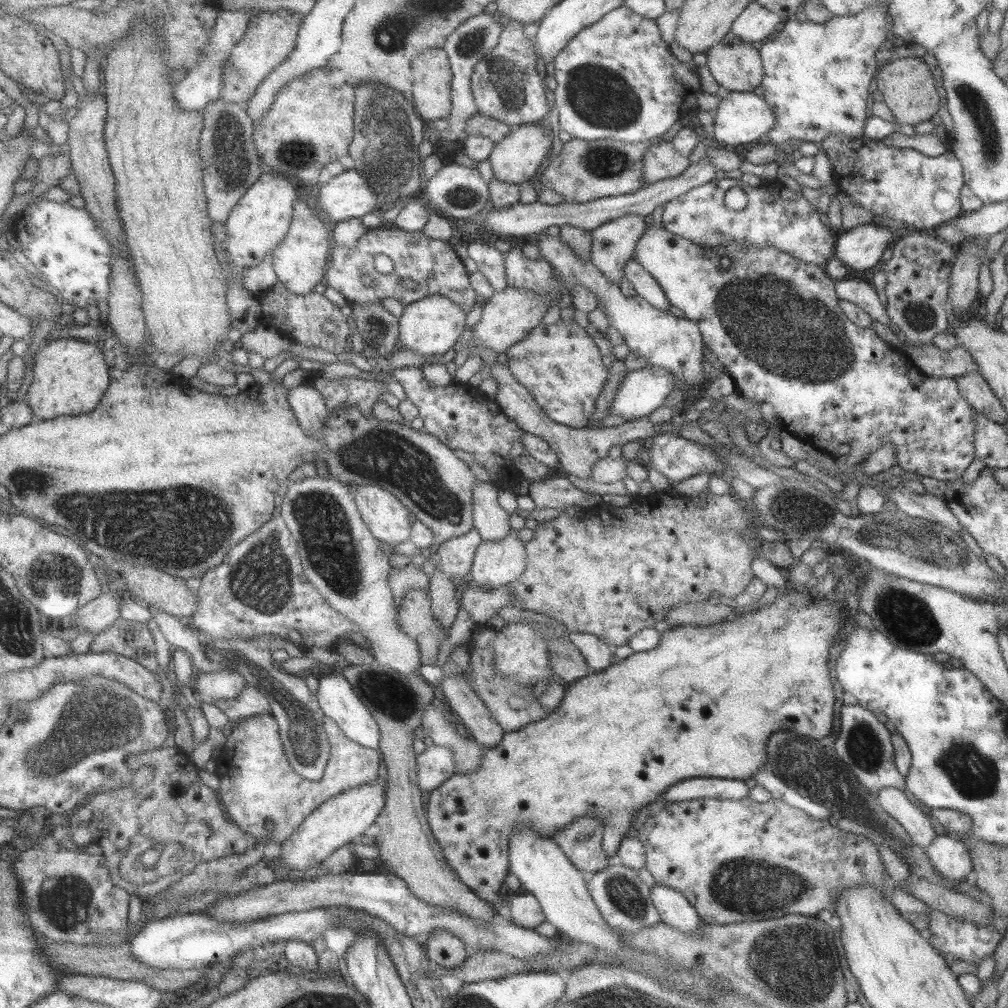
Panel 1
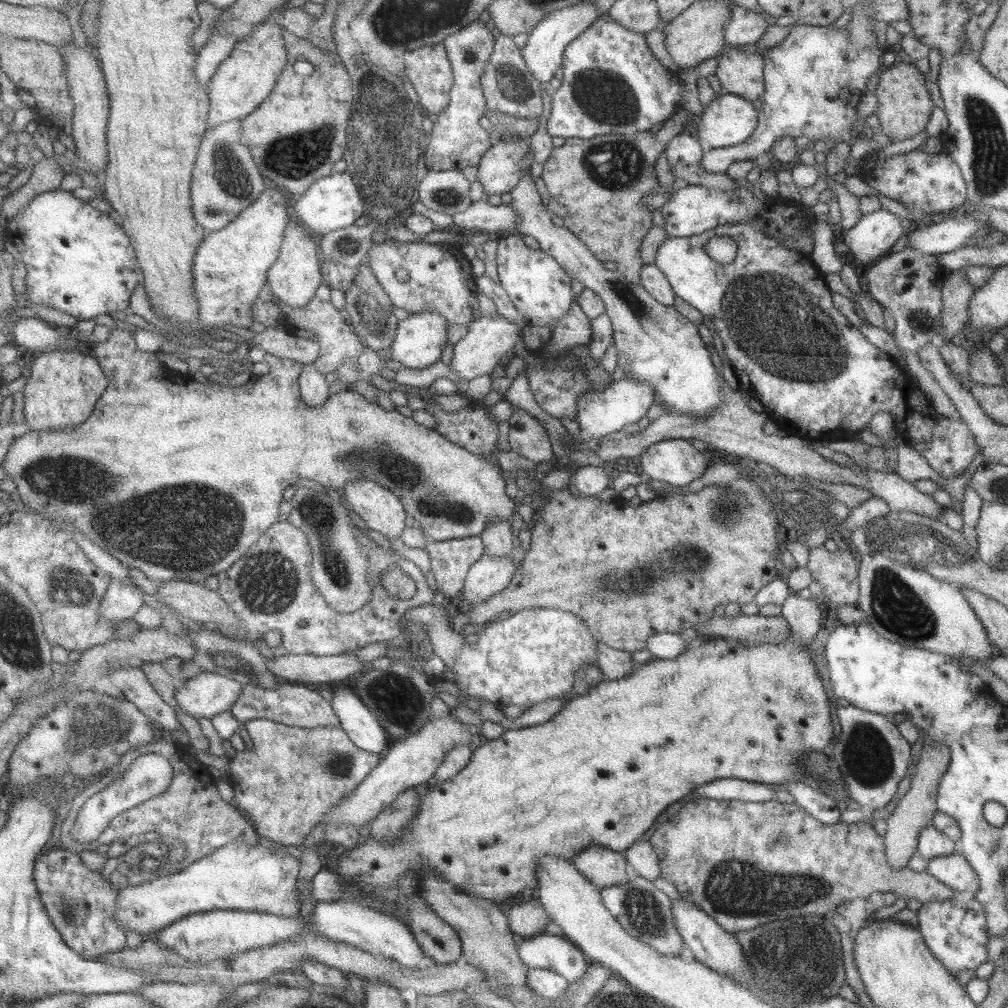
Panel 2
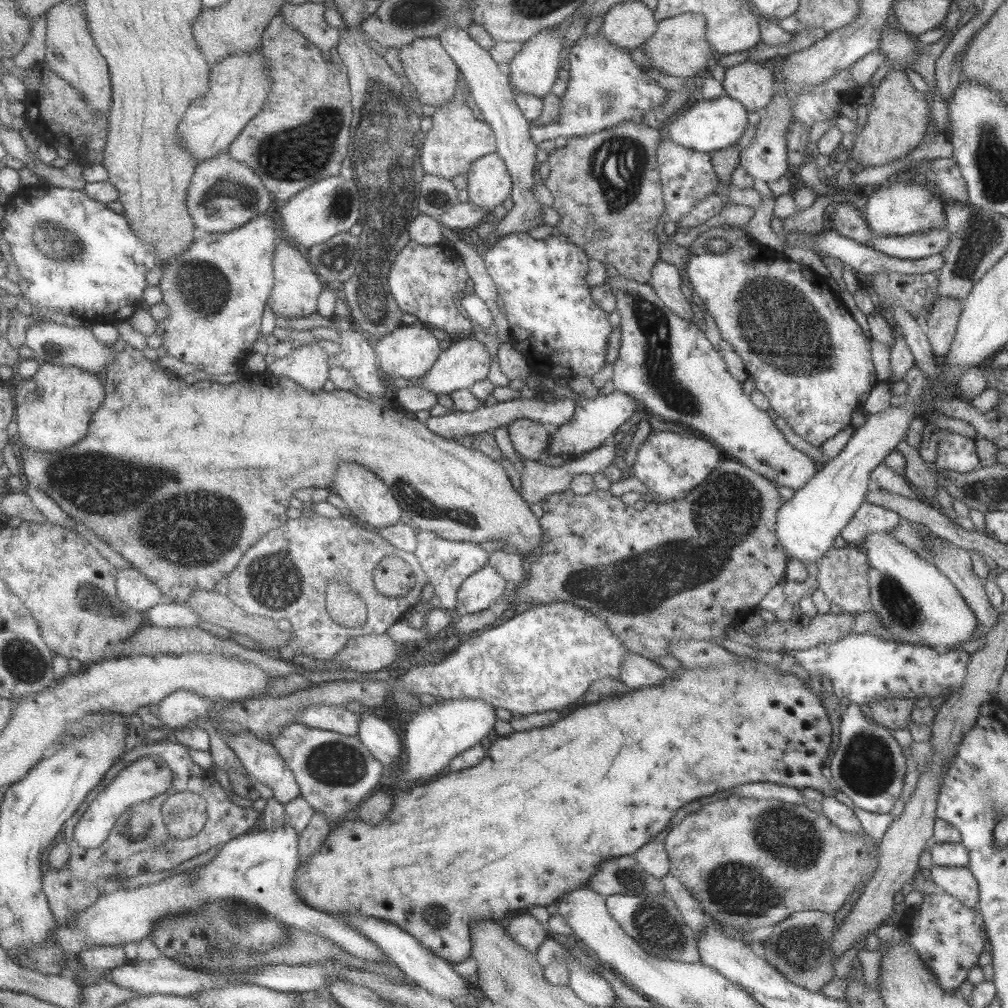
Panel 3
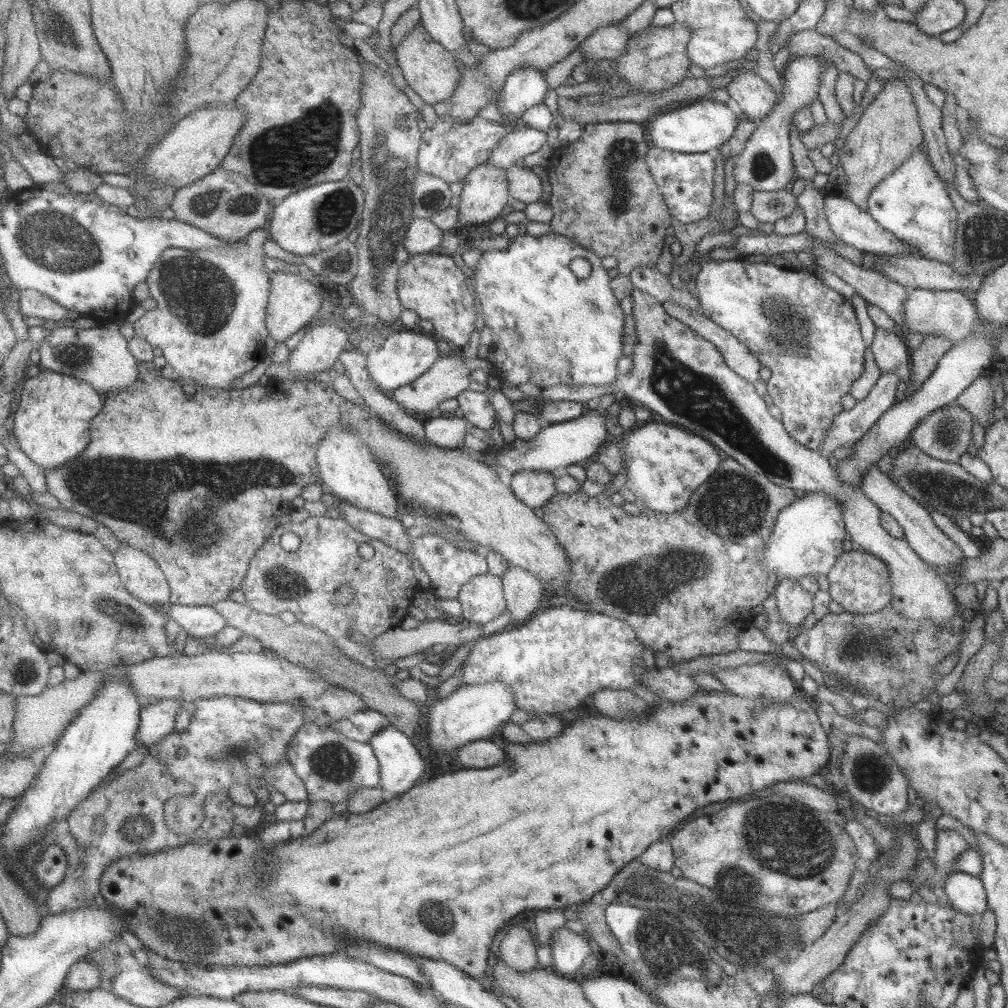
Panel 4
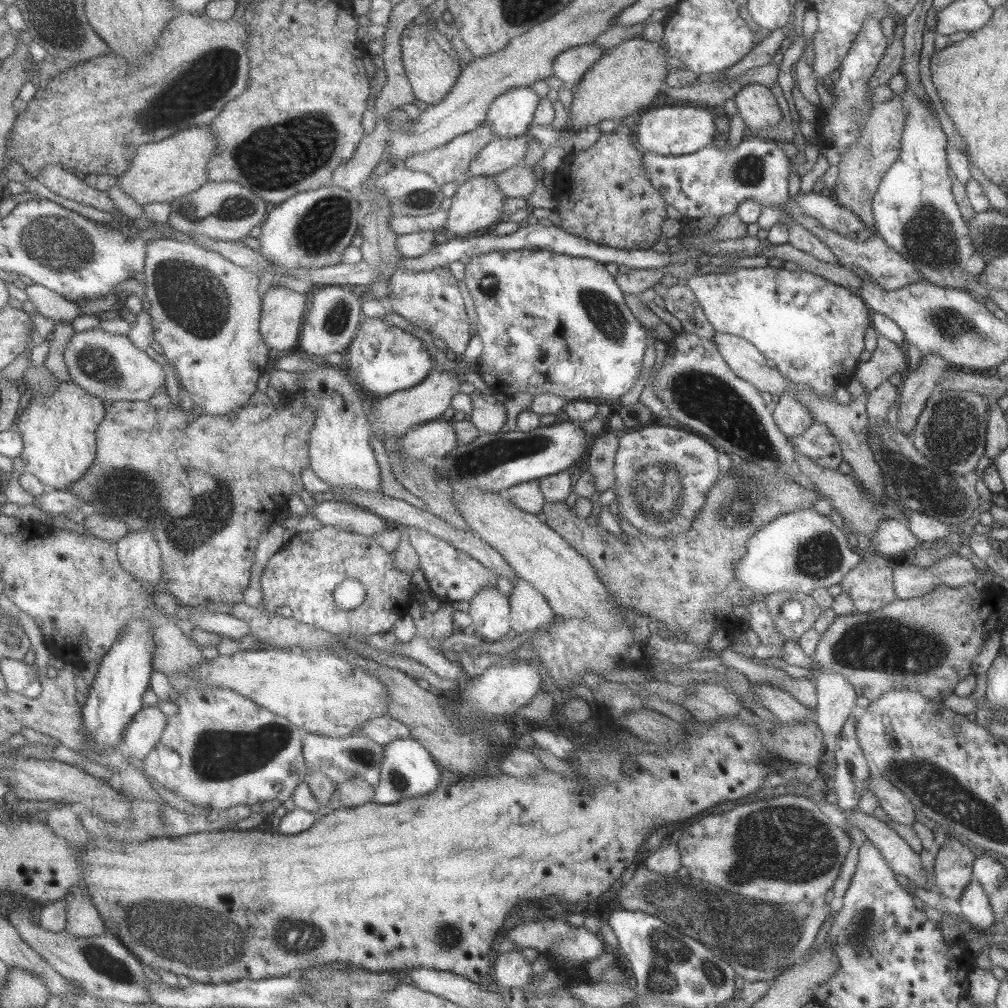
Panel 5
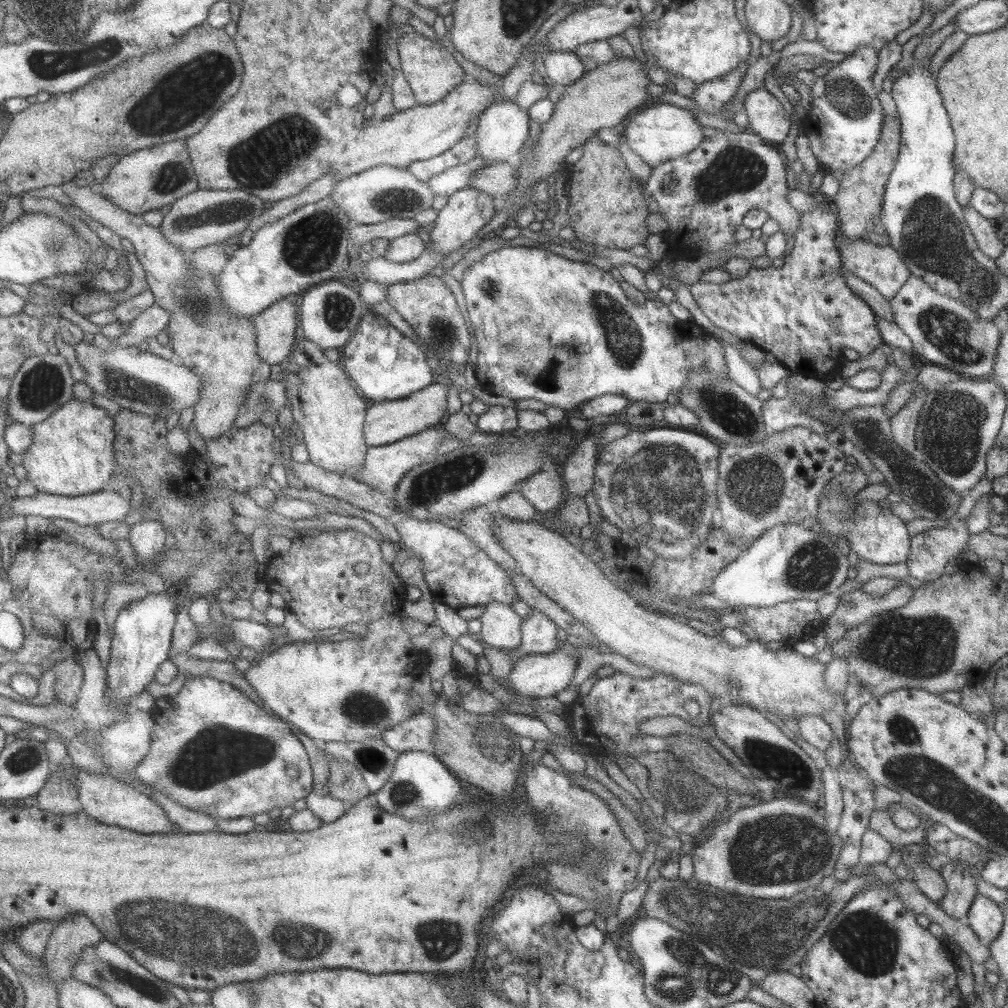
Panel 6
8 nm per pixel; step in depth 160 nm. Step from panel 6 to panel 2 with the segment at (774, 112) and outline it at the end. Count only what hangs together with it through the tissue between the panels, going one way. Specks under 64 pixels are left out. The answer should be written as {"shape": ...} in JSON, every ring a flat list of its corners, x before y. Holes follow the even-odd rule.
{"shape":[[726,45,717,58,715,76,722,90,753,102,764,94,763,60,749,47]]}

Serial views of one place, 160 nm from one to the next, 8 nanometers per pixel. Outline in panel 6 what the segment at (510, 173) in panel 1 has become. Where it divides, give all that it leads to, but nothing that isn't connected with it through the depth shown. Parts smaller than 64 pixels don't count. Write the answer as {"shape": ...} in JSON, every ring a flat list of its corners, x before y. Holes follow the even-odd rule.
{"shape":[[465,187,450,194,446,205,438,210,438,215,429,232,429,240,425,244,425,251,435,251,440,255,446,256,469,242,491,220,495,206,496,198,490,197,480,190,475,190,473,187]]}

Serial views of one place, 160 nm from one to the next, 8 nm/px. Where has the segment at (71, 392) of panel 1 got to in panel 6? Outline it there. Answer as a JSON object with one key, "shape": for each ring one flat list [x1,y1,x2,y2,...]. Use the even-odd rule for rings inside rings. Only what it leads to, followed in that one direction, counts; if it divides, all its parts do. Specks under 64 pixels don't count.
{"shape":[[73,396,46,421,33,425,32,428,34,429,34,441,31,448,23,455,23,468,27,473,27,478,39,492,79,496,110,489,115,472,118,470,118,462,115,460,114,451,115,421,105,408]]}

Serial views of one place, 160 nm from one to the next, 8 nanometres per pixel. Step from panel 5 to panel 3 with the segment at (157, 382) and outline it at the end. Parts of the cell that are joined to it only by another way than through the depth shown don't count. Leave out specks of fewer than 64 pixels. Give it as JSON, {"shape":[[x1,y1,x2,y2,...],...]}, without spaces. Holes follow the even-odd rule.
{"shape":[[39,319,27,329,26,345,32,352,44,361,56,365,76,366,90,370,104,377,106,368,114,361,114,352,109,344,103,344,93,336,90,327,69,327]]}

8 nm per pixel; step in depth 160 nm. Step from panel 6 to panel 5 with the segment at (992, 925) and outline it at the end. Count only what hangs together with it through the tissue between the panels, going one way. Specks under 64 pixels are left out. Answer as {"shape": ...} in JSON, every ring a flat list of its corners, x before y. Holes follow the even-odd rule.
{"shape":[[969,881,958,898,961,917,976,928,987,928,993,923,993,913,987,901,988,890,977,881]]}

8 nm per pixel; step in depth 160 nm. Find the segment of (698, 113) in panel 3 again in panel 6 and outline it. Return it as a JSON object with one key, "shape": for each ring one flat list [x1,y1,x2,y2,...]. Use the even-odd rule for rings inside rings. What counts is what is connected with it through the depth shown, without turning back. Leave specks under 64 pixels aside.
{"shape":[[659,103,639,112,620,129,626,138,627,147,649,168,685,155,704,139,702,126,693,116,692,111,668,103]]}

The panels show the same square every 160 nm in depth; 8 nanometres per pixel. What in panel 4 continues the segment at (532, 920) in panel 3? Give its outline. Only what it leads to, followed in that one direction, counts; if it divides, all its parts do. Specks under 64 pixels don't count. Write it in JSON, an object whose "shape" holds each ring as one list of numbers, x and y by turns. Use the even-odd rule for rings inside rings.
{"shape":[[514,925,500,941,499,958,503,959,511,970,527,972,531,968,539,967,535,946,535,938,529,933,527,925]]}

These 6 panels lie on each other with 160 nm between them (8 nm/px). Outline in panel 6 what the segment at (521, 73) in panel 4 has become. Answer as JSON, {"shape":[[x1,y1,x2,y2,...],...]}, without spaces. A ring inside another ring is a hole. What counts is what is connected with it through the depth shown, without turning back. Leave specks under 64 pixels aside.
{"shape":[[507,99,505,102,496,101,485,108,478,116,476,131,476,156,483,158,483,162,505,162,515,159,515,155,527,139,527,124,530,118,528,114,514,100]]}

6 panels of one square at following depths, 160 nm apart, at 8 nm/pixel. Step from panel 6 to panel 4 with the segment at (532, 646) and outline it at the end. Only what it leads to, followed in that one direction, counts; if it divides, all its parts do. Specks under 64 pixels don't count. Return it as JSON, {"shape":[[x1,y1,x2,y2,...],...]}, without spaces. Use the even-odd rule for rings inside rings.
{"shape":[[508,565,500,580,511,624,524,623,535,611,543,608,542,582,527,570]]}

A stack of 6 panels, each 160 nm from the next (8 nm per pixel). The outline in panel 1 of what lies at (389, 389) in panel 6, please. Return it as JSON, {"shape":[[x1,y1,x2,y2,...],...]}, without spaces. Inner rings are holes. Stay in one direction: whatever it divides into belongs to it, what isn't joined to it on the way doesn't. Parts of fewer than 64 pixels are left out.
{"shape":[[445,296,427,297,407,304,400,316,400,346,412,350,419,356,445,354,455,344,455,340,462,336,466,313]]}

